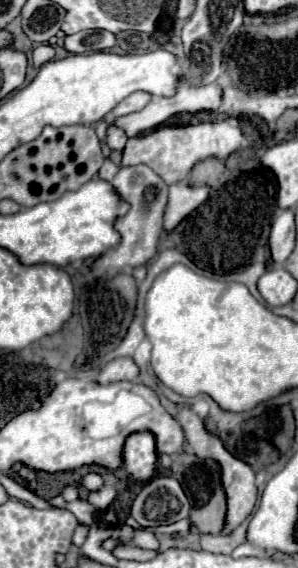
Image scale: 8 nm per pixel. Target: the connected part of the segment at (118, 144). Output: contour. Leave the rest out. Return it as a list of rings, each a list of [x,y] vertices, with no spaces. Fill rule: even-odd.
[[[111,126],[109,128],[109,136],[107,136],[107,144],[109,144],[109,148],[111,150],[123,150],[125,148],[125,144],[127,144],[127,134],[123,132],[123,130],[119,130],[117,126]],[[113,128],[113,130],[111,130]],[[117,128],[117,130],[115,130]]]

